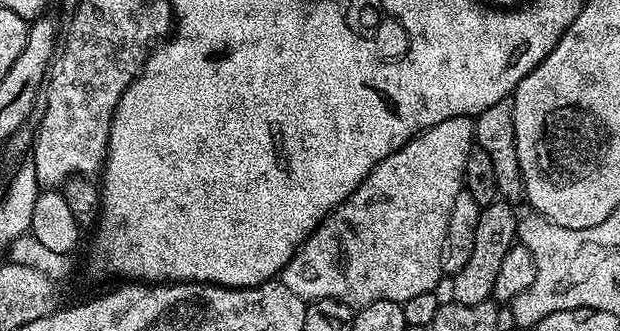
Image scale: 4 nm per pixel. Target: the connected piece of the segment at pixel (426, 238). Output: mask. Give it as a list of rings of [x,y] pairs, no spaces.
[[[457,116],[449,120],[441,120],[428,130],[422,130],[415,138],[411,138],[397,152],[393,152],[385,160],[381,160],[369,172],[369,176],[348,196],[344,202],[324,218],[322,224],[312,232],[297,253],[289,260],[289,264],[283,269],[281,281],[289,292],[301,296],[304,300],[328,298],[329,300],[341,300],[345,304],[356,308],[365,304],[373,304],[373,300],[393,300],[404,302],[409,296],[421,296],[432,293],[436,289],[439,278],[444,277],[443,272],[443,248],[447,245],[447,225],[449,224],[449,212],[453,212],[453,200],[457,200],[460,190],[464,189],[463,173],[465,172],[465,160],[469,156],[472,145],[475,142],[475,123],[471,118]]]

